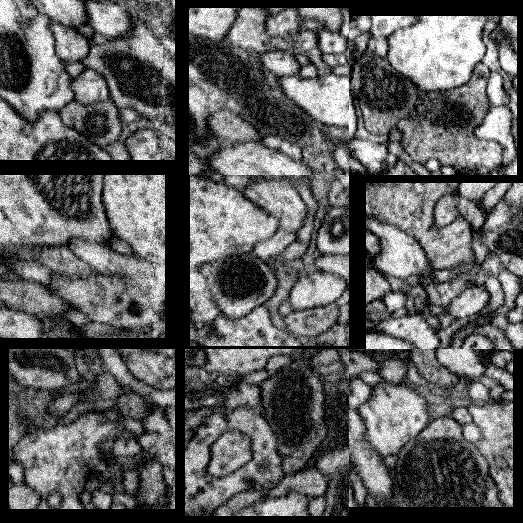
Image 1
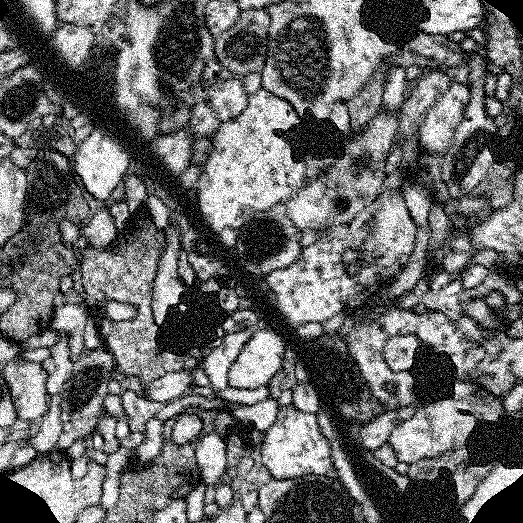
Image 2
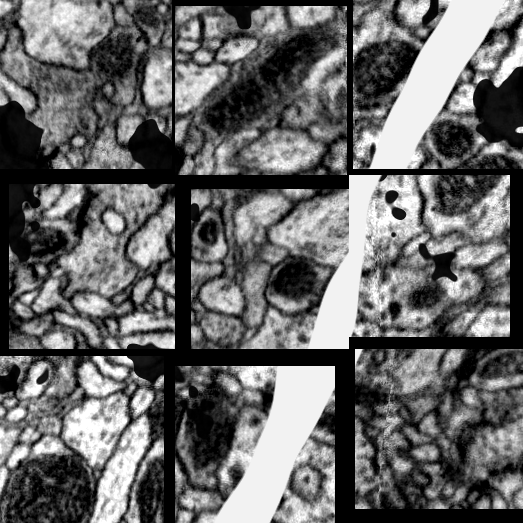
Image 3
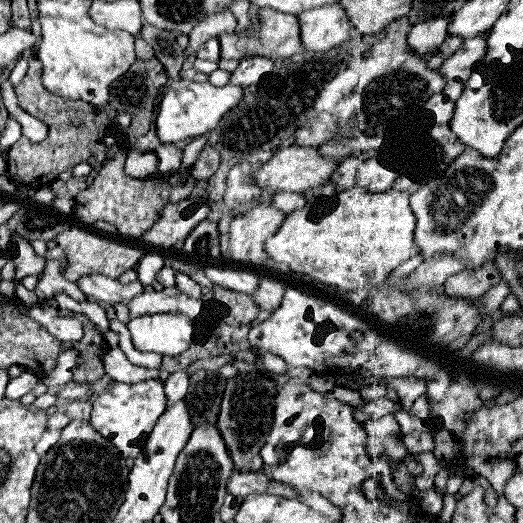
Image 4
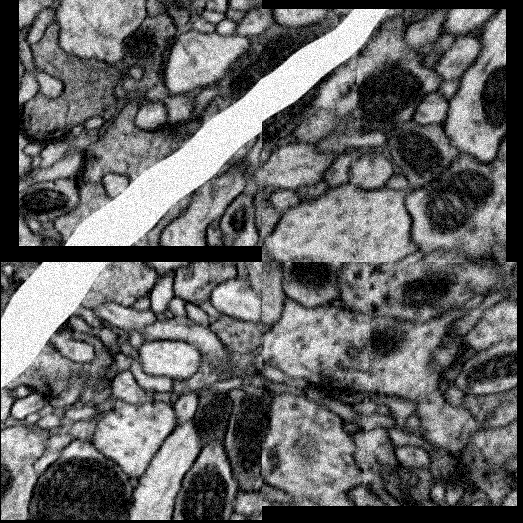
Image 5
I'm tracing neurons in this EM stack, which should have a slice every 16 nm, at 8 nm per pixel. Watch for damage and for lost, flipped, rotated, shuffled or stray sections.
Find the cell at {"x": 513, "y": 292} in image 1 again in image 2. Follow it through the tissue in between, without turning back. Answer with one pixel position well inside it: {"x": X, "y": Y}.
{"x": 114, "y": 404}

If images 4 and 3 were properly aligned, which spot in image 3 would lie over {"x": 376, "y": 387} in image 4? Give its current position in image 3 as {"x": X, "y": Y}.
{"x": 389, "y": 405}

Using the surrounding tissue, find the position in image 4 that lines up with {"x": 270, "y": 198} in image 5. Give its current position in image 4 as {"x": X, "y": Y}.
{"x": 274, "y": 200}

